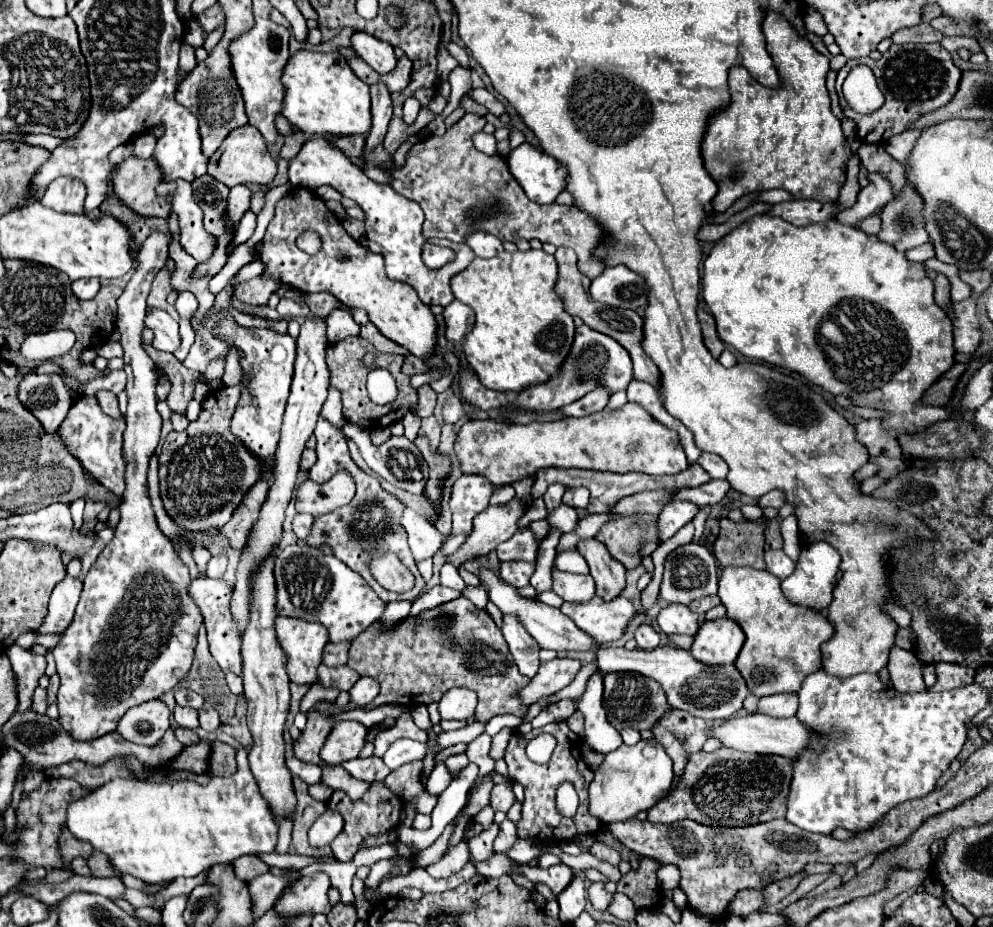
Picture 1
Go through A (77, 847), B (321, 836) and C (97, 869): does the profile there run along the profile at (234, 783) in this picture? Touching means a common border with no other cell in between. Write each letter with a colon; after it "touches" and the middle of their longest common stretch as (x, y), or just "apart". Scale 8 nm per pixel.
A: touches (79, 839)
B: apart
C: touches (108, 858)

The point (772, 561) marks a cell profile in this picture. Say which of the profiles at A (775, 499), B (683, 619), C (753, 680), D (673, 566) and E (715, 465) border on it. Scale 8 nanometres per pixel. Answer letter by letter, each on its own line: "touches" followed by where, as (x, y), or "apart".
A: apart
B: apart
C: touches (773, 574)
D: apart
E: apart

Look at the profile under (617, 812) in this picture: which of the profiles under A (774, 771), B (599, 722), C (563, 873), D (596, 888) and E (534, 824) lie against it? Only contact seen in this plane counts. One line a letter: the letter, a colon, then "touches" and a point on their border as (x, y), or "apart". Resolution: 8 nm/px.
A: touches (658, 802)
B: touches (614, 749)
C: apart
D: apart
E: touches (589, 784)

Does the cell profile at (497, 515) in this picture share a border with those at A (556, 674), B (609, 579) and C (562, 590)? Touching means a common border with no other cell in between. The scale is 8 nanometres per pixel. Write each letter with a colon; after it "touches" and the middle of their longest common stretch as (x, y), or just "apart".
A: apart
B: apart
C: apart

